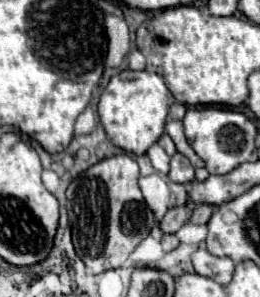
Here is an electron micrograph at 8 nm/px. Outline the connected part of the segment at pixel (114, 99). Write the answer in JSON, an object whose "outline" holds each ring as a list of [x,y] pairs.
{"outline":[[[121,71],[111,77],[109,85],[101,93],[99,119],[113,145],[143,155],[161,137],[171,101],[173,97],[161,75],[149,71]]]}

